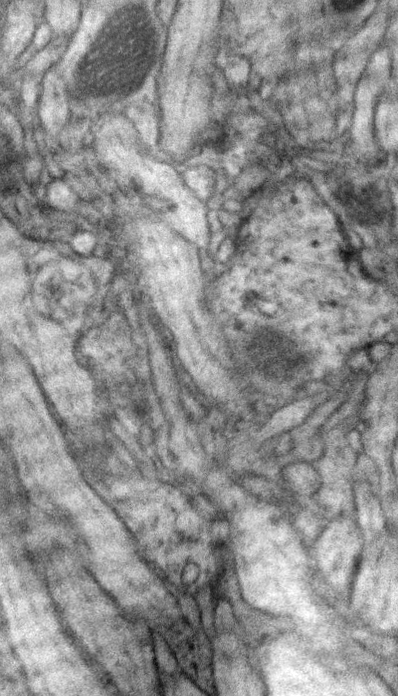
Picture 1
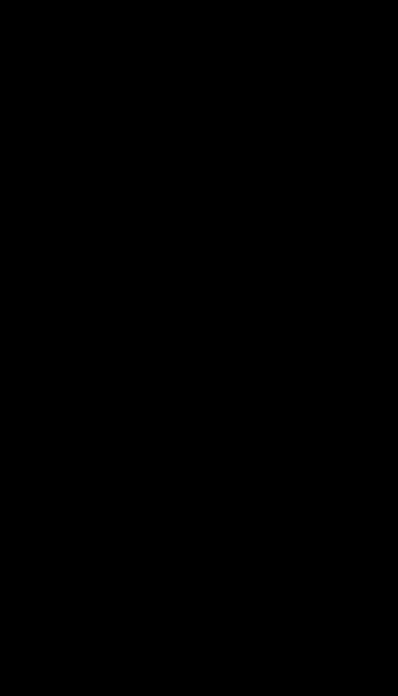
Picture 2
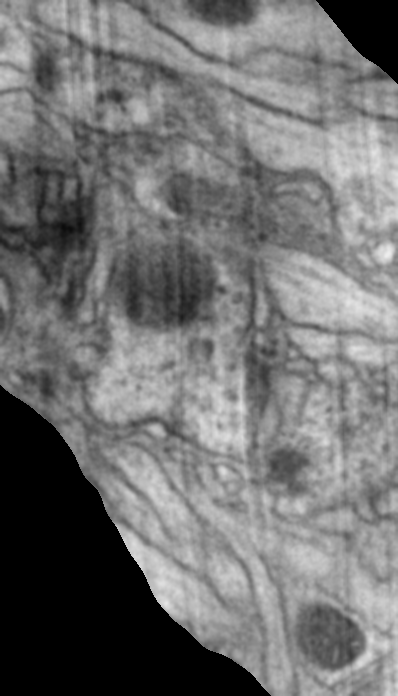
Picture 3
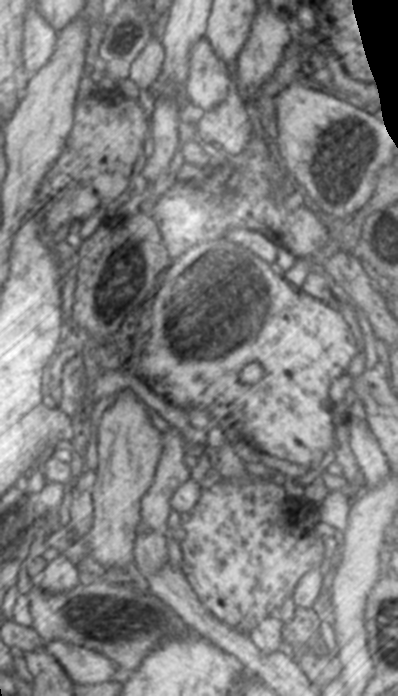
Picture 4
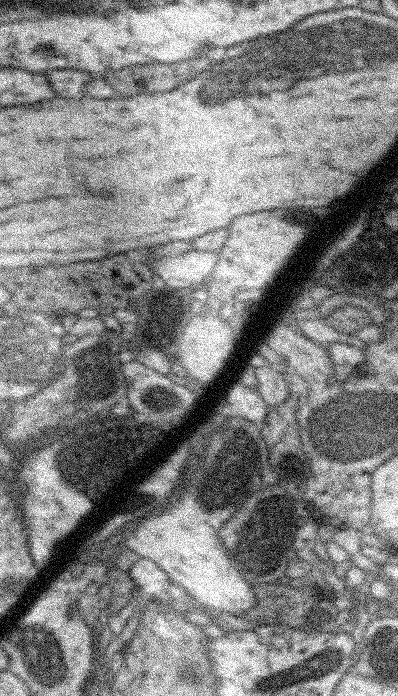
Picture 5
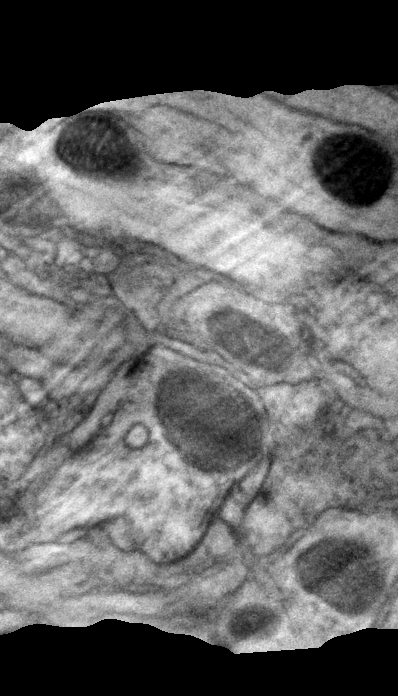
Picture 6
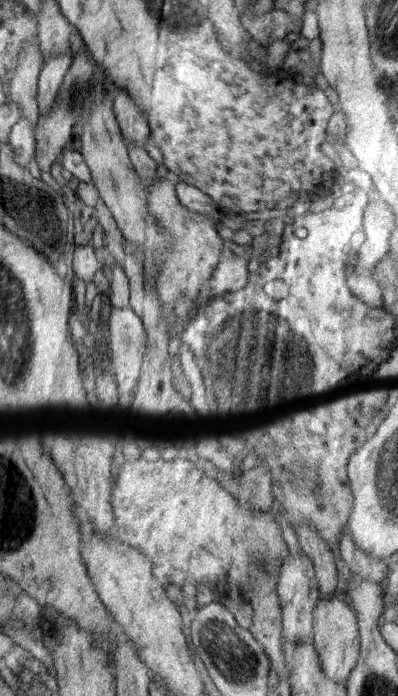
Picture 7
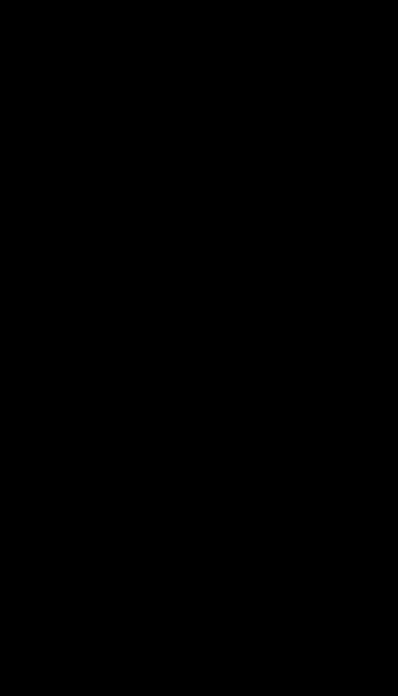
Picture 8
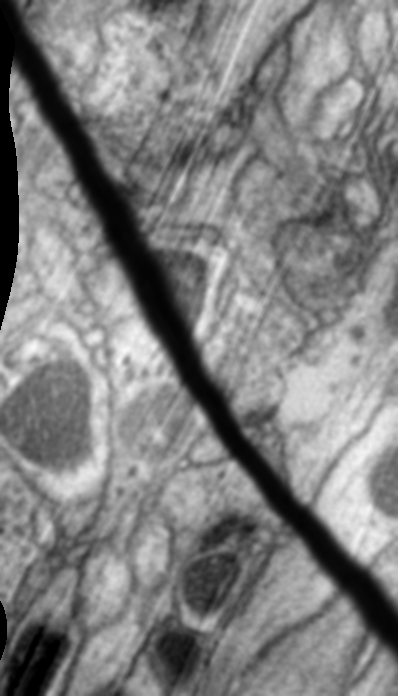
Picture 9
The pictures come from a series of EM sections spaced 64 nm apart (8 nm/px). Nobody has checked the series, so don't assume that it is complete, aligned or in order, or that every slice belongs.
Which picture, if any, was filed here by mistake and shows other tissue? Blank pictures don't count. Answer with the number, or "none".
5

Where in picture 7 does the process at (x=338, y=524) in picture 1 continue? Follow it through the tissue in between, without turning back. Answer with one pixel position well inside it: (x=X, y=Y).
(x=299, y=590)

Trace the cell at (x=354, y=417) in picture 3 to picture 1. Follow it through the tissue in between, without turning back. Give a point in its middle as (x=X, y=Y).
(x=237, y=132)

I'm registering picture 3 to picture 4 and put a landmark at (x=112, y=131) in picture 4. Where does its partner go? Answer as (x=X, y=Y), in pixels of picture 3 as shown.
(x=72, y=87)

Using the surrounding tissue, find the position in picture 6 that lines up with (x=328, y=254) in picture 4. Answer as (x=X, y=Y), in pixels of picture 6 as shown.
(x=245, y=555)

